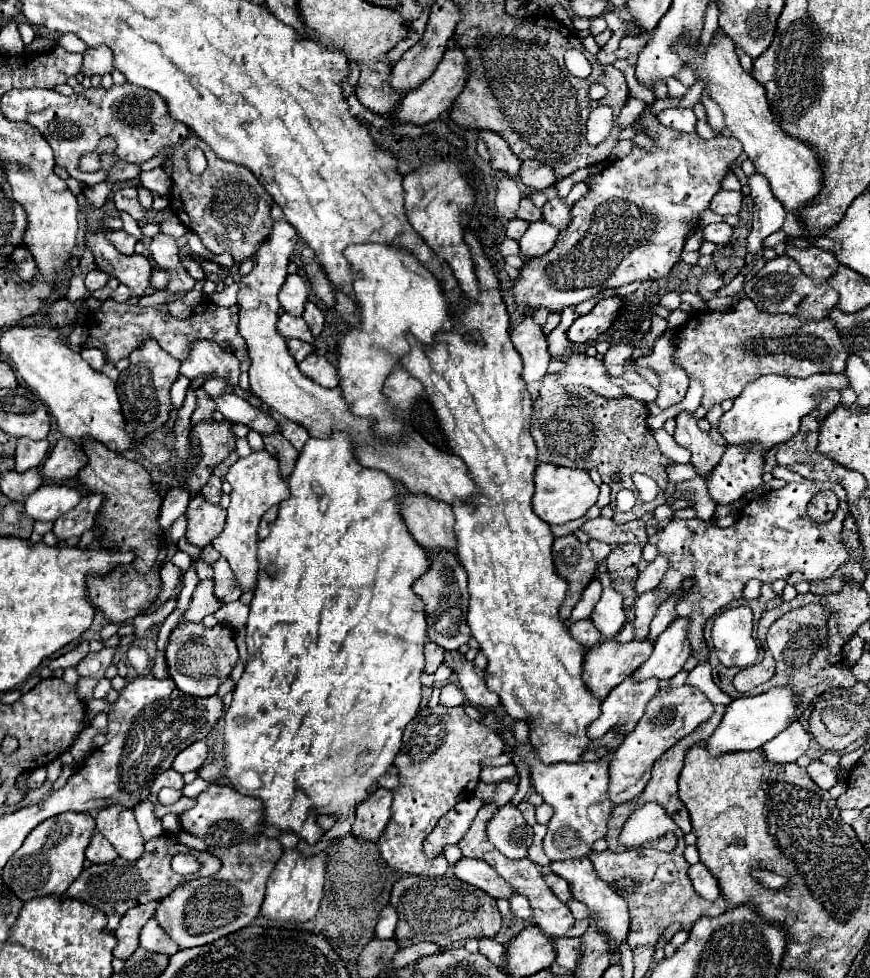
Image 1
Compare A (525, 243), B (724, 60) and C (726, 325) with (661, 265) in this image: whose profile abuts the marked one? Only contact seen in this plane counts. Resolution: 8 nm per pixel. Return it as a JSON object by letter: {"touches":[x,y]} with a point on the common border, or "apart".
{"A":{"touches":[546,251]},"B":{"touches":[739,141]},"C":"apart"}

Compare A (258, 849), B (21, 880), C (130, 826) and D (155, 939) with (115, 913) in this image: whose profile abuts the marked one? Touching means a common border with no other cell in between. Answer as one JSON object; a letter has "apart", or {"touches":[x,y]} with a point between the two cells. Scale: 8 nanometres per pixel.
{"A":{"touches":[175,888]},"B":{"touches":[72,881]},"C":{"touches":[137,858]},"D":"apart"}

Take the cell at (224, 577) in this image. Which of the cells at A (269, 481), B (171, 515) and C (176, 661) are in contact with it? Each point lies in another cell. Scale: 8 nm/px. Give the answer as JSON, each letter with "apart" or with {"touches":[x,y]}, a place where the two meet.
{"A":{"touches":[233,572]},"B":"apart","C":"apart"}

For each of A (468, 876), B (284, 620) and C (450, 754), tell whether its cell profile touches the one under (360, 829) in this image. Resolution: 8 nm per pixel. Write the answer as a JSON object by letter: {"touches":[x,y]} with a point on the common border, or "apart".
{"A":"apart","B":{"touches":[362,801]},"C":{"touches":[390,819]}}

